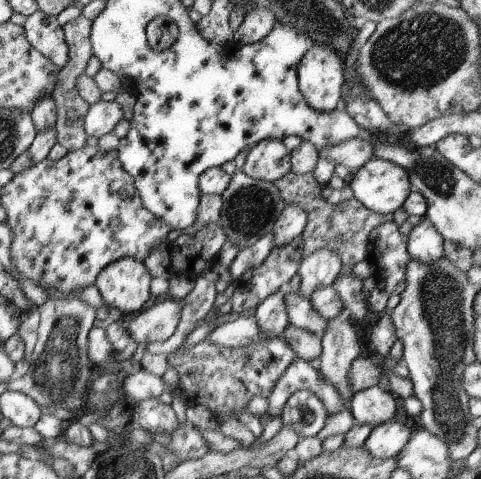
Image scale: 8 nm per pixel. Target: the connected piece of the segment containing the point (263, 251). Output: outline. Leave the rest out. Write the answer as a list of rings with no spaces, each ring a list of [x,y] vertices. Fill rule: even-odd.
[[[272,233],[265,234],[255,244],[237,251],[229,265],[229,274],[232,282],[241,277],[245,270],[257,268],[267,258],[269,251],[273,248],[272,240]]]

